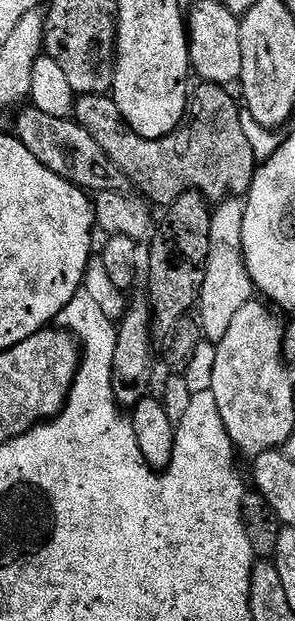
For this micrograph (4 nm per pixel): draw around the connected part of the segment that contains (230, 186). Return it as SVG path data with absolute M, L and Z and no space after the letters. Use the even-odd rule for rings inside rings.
M200 83L191 90L188 107L184 110L182 123L170 135L158 139L146 139L138 135L126 123L120 113L120 106L111 96L80 95L76 98L76 112L74 119L106 151L106 155L114 162L129 182L137 185L139 192L153 206L169 207L188 190L196 190L209 202L219 203L228 197L243 198L252 185L254 175L258 172L258 162L254 155L254 147L250 147L250 139L246 139L246 131L242 127L242 105L239 100L231 97L229 90L223 85L209 85Z

